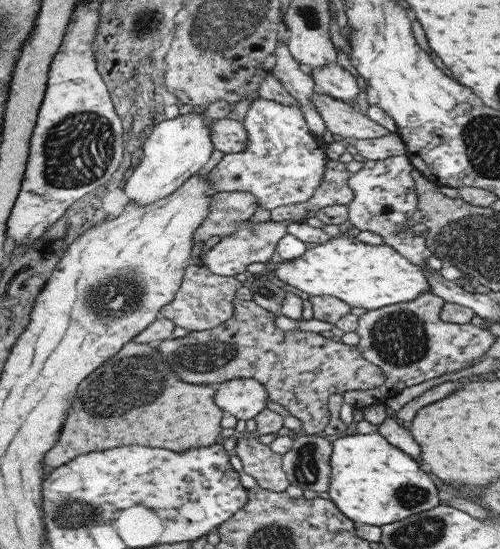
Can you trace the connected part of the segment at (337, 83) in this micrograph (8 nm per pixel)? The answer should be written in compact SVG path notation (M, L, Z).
M335 61L321 65L319 68L312 68L309 75L313 79L317 91L352 105L351 100L358 93L356 78Z

